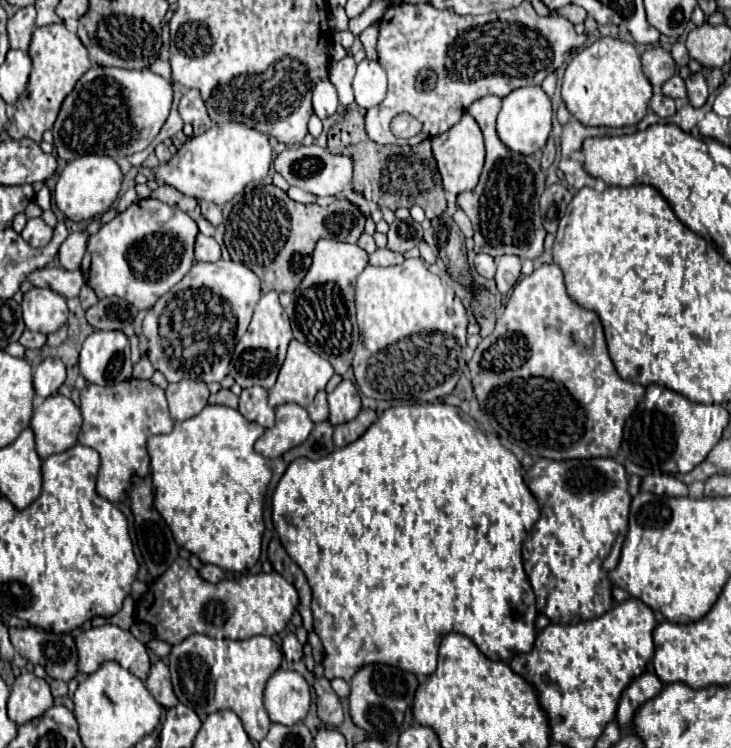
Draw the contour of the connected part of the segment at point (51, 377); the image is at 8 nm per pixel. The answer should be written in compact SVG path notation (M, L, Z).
M44 358L34 368L34 390L42 398L56 394L64 380L66 380L66 366L62 364L60 358Z

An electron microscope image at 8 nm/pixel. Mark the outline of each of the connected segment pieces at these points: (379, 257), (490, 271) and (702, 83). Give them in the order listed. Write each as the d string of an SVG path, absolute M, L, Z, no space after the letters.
M376 250L374 254L370 254L370 264L372 266L394 266L400 264L404 260L404 256L400 252L392 252L392 250Z
M476 254L474 258L474 268L480 276L484 278L494 278L494 272L496 272L496 262L492 256L488 254Z
M690 74L686 80L686 90L688 90L688 100L694 108L704 106L706 98L708 98L708 86L702 74Z

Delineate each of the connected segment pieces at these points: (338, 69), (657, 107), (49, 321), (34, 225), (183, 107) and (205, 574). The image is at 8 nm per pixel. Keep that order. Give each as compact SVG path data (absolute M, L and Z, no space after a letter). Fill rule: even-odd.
M350 55L329 66L329 79L332 80L334 88L338 90L338 98L344 108L346 108L346 104L354 102L352 80L356 66L354 58Z
M656 90L656 94L654 94L652 100L650 100L650 108L652 108L660 118L670 118L670 116L674 116L674 112L676 112L674 100L668 98L668 96L664 96L664 94L658 92L658 90Z
M32 288L24 294L22 314L26 328L32 332L56 332L68 320L66 298L50 288Z
M30 218L26 228L22 230L22 238L34 246L34 248L40 248L40 246L46 246L52 238L52 228L42 220L42 218Z
M186 90L182 94L180 104L178 104L178 112L180 112L184 122L194 126L194 134L196 132L206 132L210 128L210 118L208 118L206 106L204 106L204 100L200 98L200 92Z
M206 564L206 566L200 570L200 576L202 576L204 580L216 584L216 582L220 582L220 580L224 578L224 570L218 568L218 566L214 566L214 564Z

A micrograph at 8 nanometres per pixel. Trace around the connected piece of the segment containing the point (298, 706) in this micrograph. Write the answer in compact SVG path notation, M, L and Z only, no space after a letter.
M276 670L264 690L264 706L272 722L292 726L306 718L312 704L308 682L294 670Z

